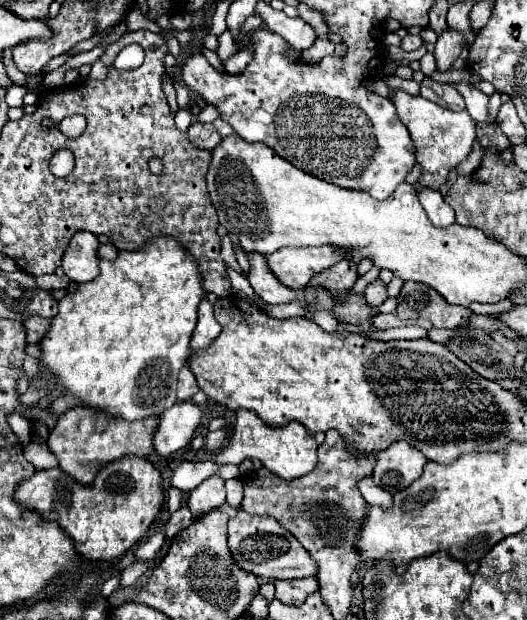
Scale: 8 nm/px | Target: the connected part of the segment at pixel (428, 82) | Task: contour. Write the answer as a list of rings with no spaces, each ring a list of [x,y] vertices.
[[[424,79],[422,81],[422,89],[420,89],[420,95],[440,107],[446,107],[446,109],[456,109],[456,111],[462,111],[464,109],[464,99],[462,95],[448,83],[436,83],[432,79]]]

